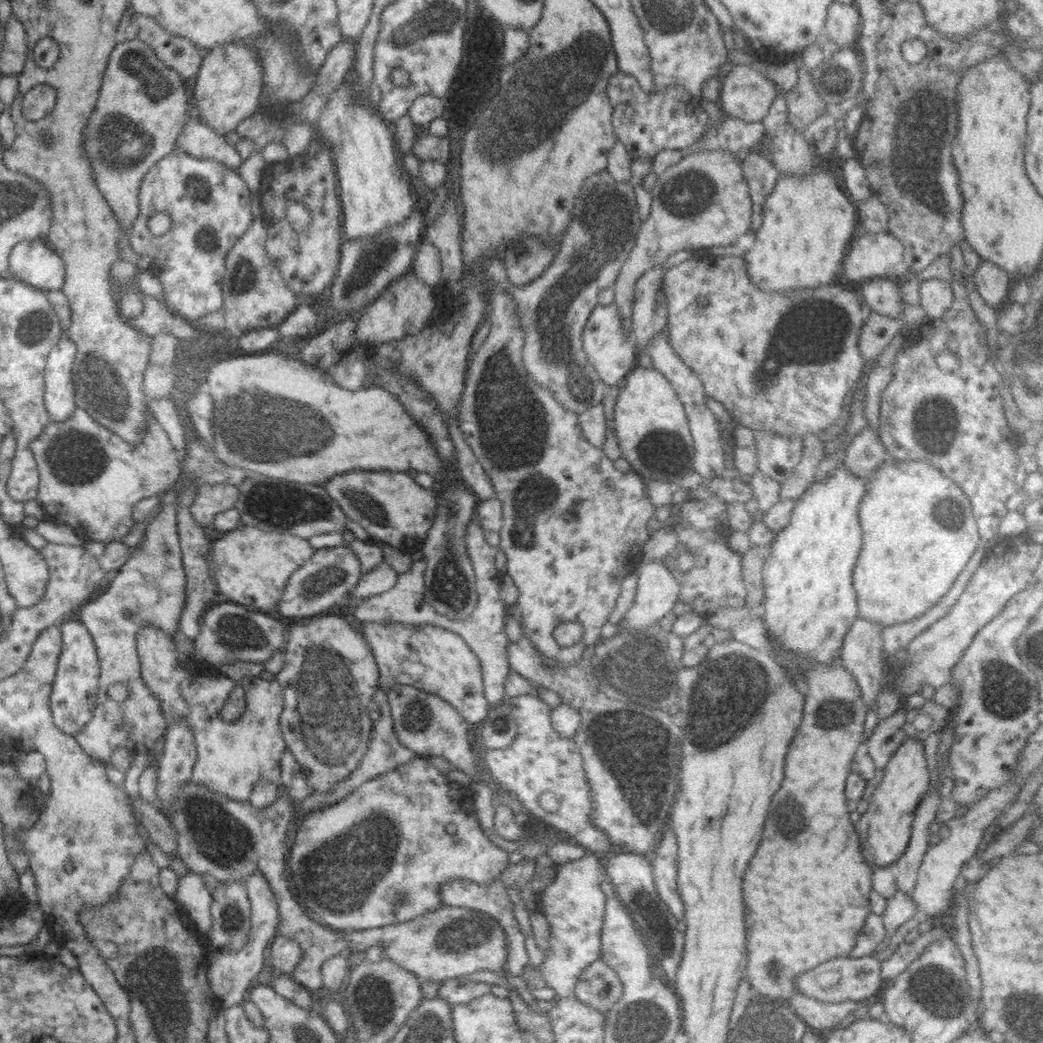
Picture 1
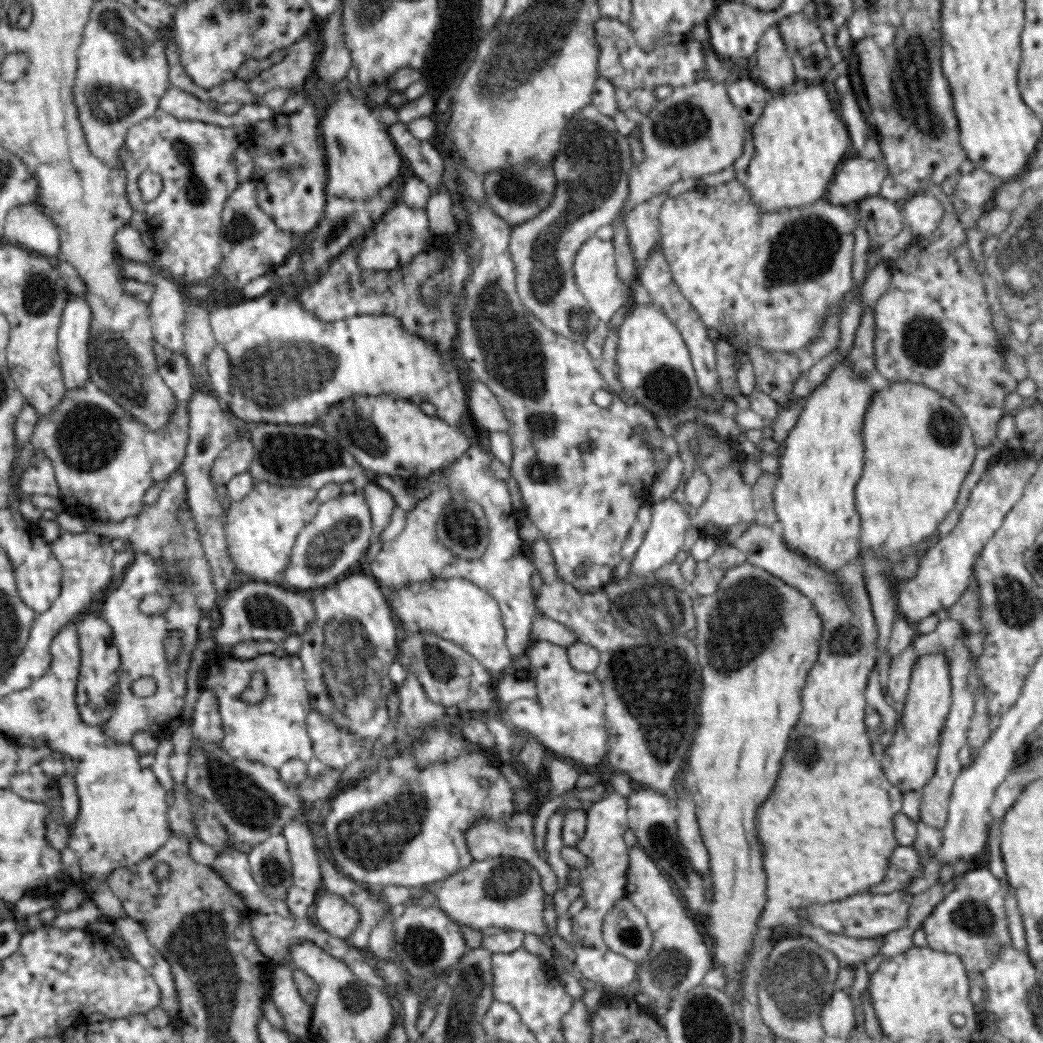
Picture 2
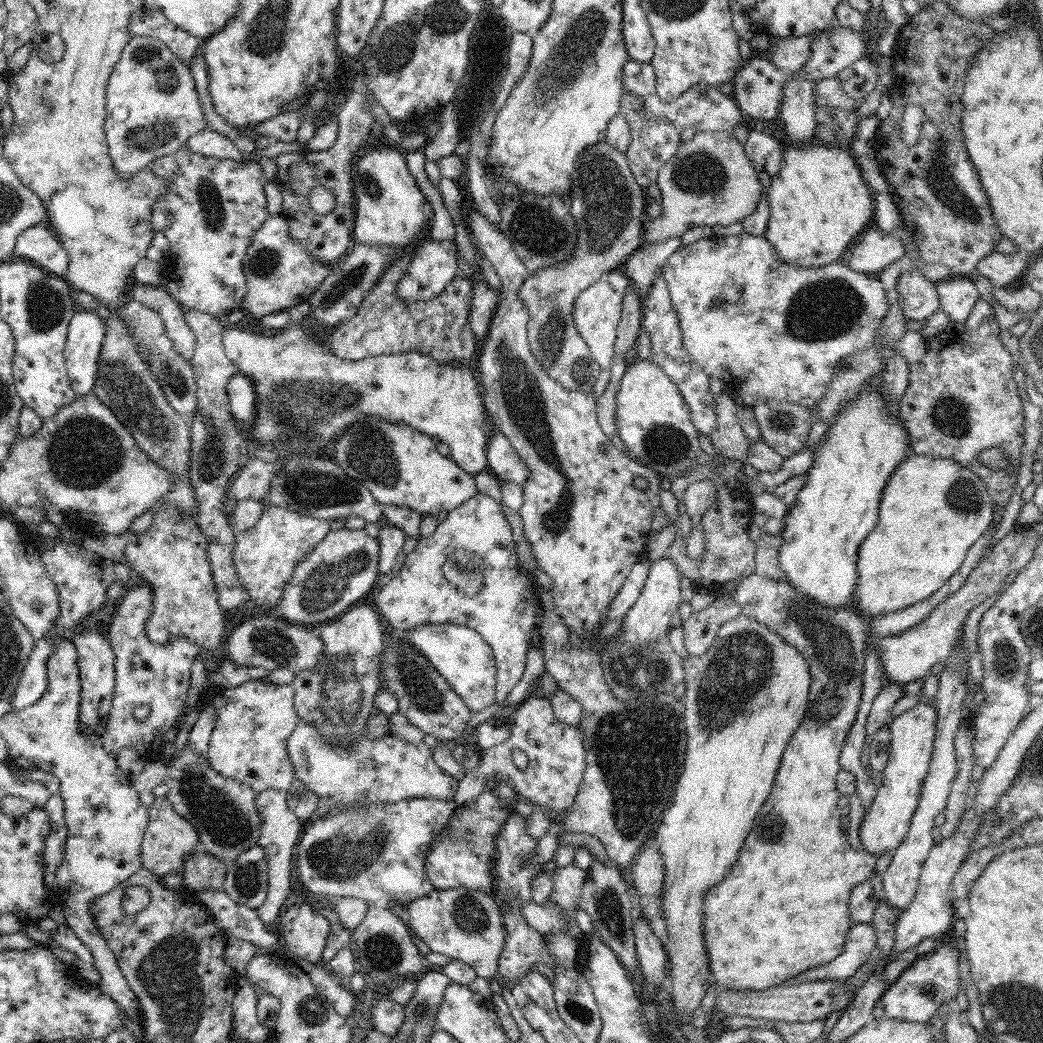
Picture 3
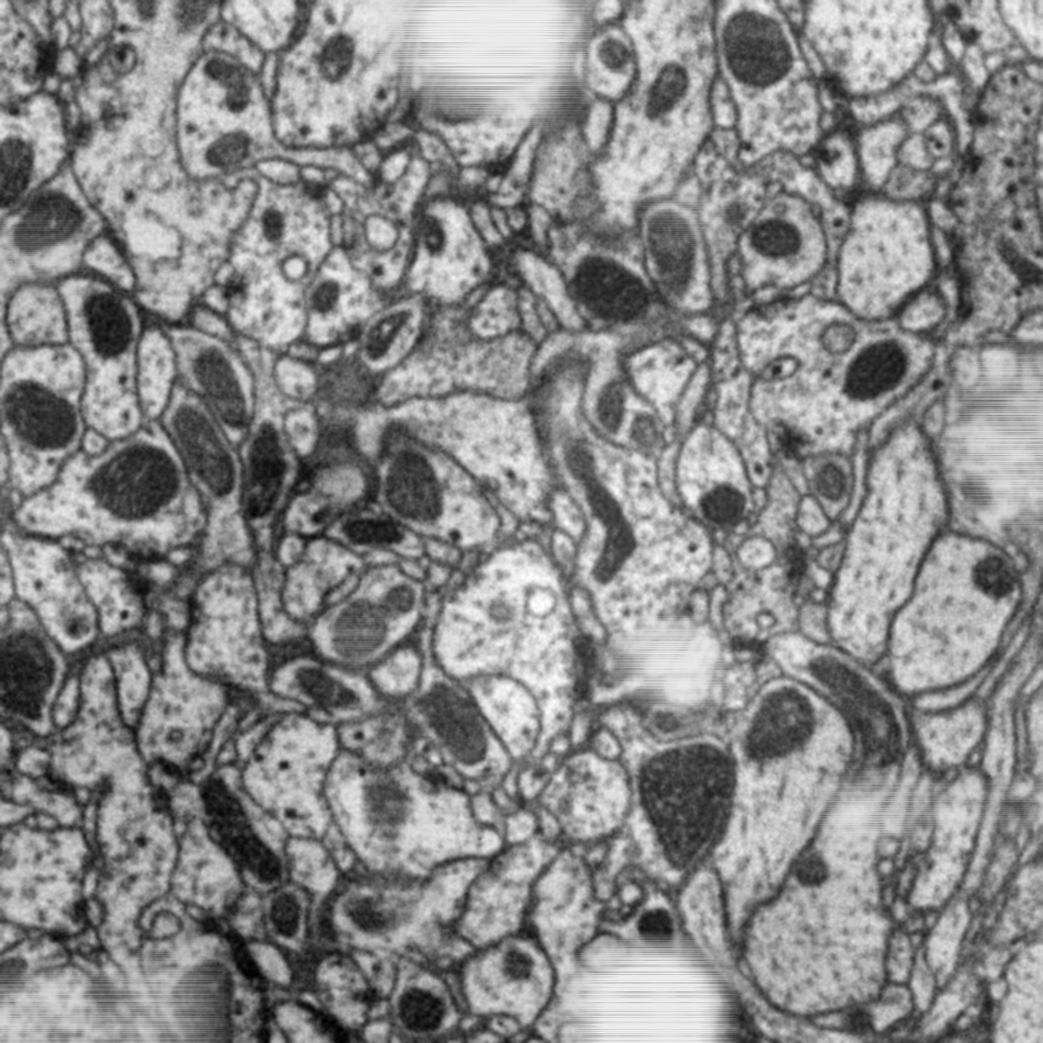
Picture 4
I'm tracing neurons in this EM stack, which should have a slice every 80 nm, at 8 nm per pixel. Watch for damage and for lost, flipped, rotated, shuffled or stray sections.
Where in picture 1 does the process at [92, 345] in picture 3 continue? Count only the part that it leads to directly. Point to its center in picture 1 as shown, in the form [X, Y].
[60, 402]

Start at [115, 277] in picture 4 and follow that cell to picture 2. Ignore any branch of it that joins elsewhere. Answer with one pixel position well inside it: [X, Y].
[26, 227]

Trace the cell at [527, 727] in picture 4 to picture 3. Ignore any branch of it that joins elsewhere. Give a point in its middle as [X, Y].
[459, 655]

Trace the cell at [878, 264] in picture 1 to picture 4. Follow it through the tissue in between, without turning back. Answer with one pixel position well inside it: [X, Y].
[924, 311]

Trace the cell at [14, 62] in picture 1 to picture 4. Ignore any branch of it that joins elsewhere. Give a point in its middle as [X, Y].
[98, 20]

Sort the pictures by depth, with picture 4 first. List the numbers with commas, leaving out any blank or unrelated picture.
4, 3, 2, 1

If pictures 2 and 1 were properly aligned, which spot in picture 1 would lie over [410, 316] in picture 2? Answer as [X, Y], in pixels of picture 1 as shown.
[417, 392]

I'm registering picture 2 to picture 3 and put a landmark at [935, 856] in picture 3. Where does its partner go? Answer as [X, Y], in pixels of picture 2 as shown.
[964, 787]

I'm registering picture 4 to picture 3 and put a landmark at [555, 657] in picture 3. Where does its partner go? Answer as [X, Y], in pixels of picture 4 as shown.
[596, 704]

